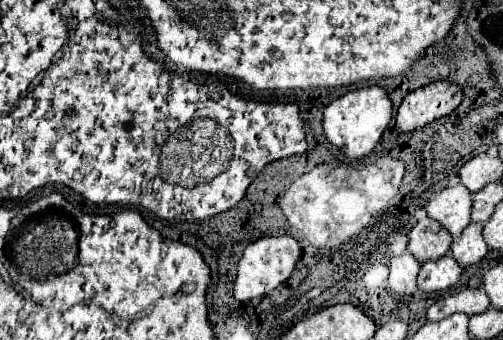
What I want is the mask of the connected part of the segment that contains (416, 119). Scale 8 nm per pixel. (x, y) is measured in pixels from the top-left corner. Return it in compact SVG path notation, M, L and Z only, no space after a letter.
M432 82L410 92L396 114L396 132L414 132L416 128L448 116L462 102L462 90L450 82Z

